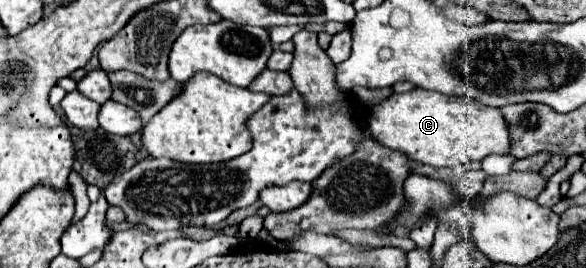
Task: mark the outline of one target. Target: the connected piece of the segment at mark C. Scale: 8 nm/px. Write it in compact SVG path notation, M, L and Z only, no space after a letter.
M419 87L407 93L391 93L381 103L369 107L369 131L381 145L405 153L407 157L413 157L413 161L421 161L433 167L457 167L469 161L481 161L491 153L501 153L501 155L509 153L509 133L499 109L481 105L479 101L467 97L443 95Z

